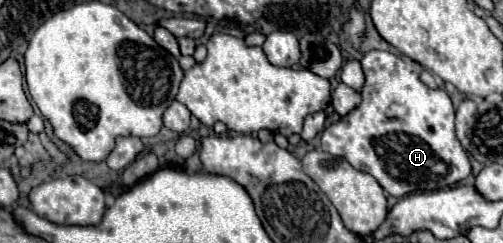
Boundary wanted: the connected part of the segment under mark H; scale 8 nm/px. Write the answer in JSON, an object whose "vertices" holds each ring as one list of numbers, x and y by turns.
{"vertices":[[370,50,362,60,362,70,366,76,366,84,362,88,362,102,356,110,352,110,340,122,328,126,322,134,322,150,332,156,340,156,348,160,356,170,366,172,378,180,378,184,396,198,402,198,412,192,430,192,438,188,448,188,456,182,462,182,470,176,472,164,456,138,454,128,454,106,446,90,432,90,420,82,418,70,406,62,404,58]]}

